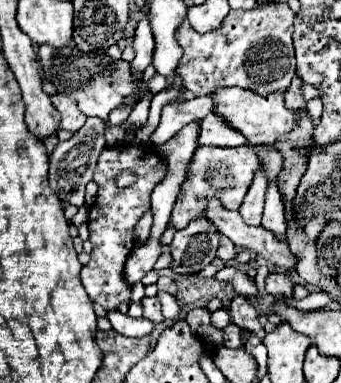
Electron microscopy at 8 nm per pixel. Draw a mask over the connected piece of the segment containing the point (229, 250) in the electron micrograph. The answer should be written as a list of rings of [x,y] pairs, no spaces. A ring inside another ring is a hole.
[[[221,237],[219,249],[217,249],[217,257],[221,261],[225,261],[225,263],[229,263],[229,261],[233,261],[237,257],[237,249],[235,249],[235,245],[227,237]]]

